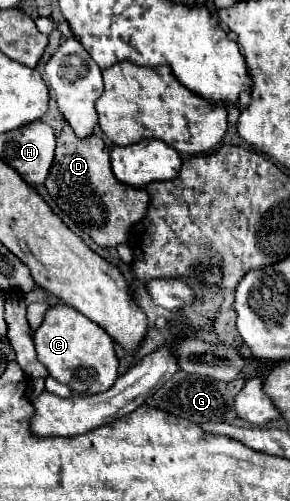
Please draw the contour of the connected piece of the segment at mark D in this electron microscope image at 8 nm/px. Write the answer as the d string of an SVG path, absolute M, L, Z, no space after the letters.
M64 124L60 136L56 138L56 154L44 186L58 208L104 248L114 248L126 242L128 228L142 220L150 202L144 188L126 186L114 178L110 168L110 148L104 138L92 134L80 140L68 124Z

